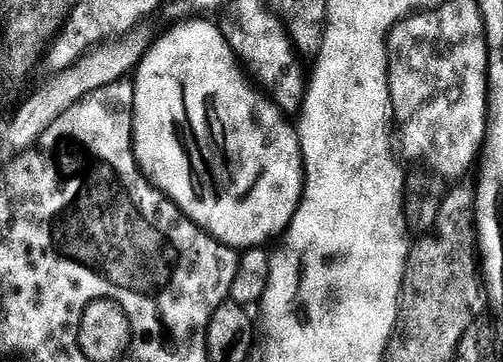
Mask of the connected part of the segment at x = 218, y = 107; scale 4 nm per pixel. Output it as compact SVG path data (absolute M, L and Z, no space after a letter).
M186 19L183 25L168 30L147 51L146 58L140 63L137 62L136 72L132 77L134 87L134 155L137 157L139 165L142 166L143 173L151 182L155 181L170 196L169 200L177 205L194 224L235 251L265 246L267 244L265 241L269 237L276 236L275 238L277 238L279 235L285 234L294 213L298 210L298 202L302 200L302 186L304 184L302 144L298 142L297 128L293 124L289 125L282 118L285 117L283 110L279 109L269 96L259 92L248 80L248 77L248 82L246 82L245 76L247 77L247 74L244 72L243 66L235 57L232 47L215 22L213 25L210 19Z

